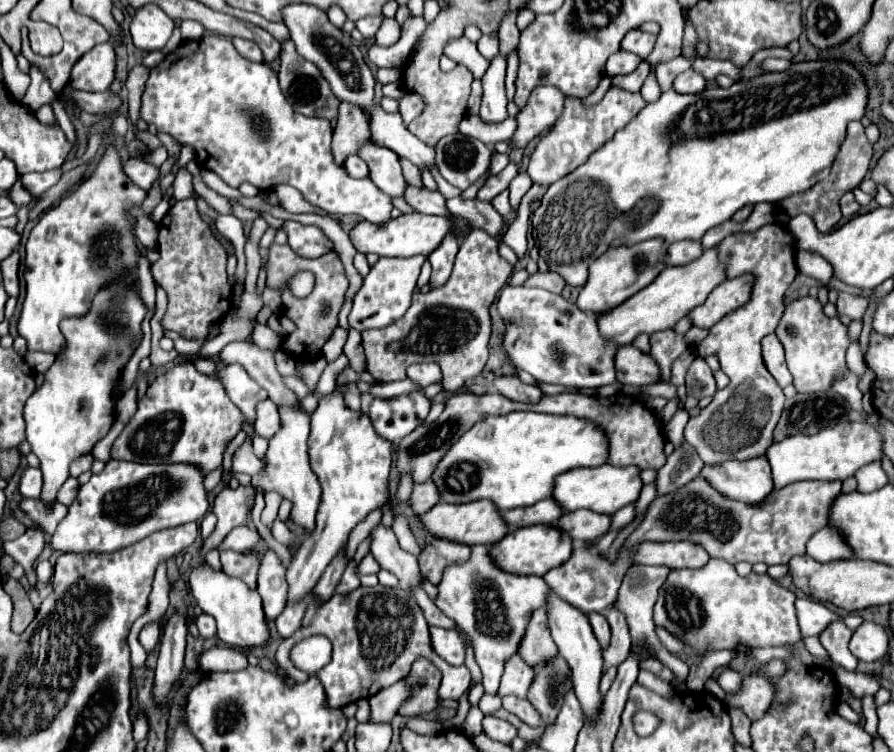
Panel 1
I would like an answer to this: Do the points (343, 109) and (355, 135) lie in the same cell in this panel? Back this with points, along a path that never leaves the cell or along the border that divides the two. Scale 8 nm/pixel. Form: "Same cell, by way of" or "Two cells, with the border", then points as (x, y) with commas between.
Same cell, by way of (345, 123)

